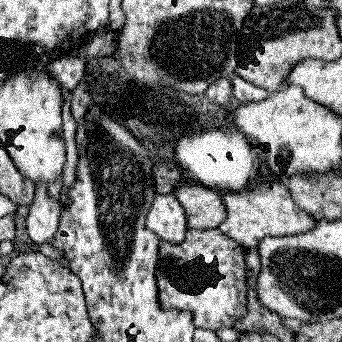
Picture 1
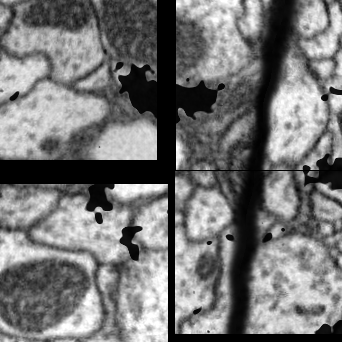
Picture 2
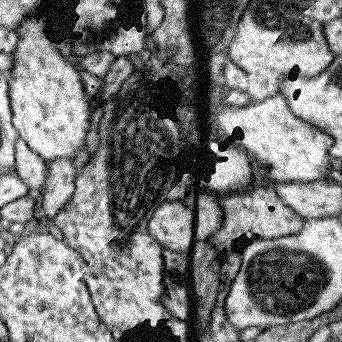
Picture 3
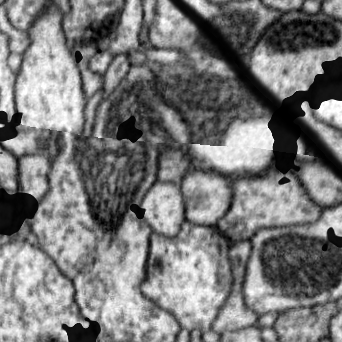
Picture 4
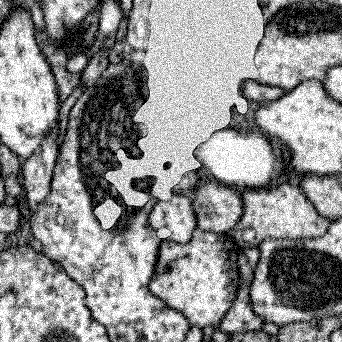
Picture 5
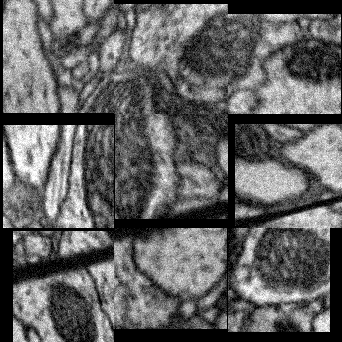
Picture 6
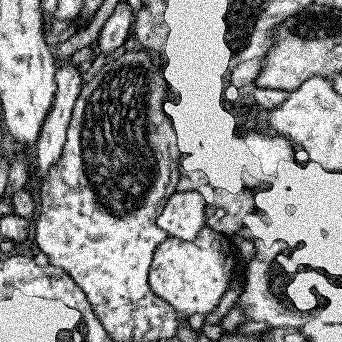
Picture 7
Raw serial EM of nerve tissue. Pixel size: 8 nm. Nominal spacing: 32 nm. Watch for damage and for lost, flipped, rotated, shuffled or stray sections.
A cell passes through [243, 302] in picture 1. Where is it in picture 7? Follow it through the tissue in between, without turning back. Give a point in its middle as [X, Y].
[191, 275]

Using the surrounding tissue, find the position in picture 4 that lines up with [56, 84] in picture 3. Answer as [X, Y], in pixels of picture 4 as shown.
[60, 86]

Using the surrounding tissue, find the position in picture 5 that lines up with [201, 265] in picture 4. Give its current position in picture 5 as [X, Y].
[212, 269]

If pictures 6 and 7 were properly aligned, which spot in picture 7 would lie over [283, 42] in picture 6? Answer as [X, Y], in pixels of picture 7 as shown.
[285, 11]

